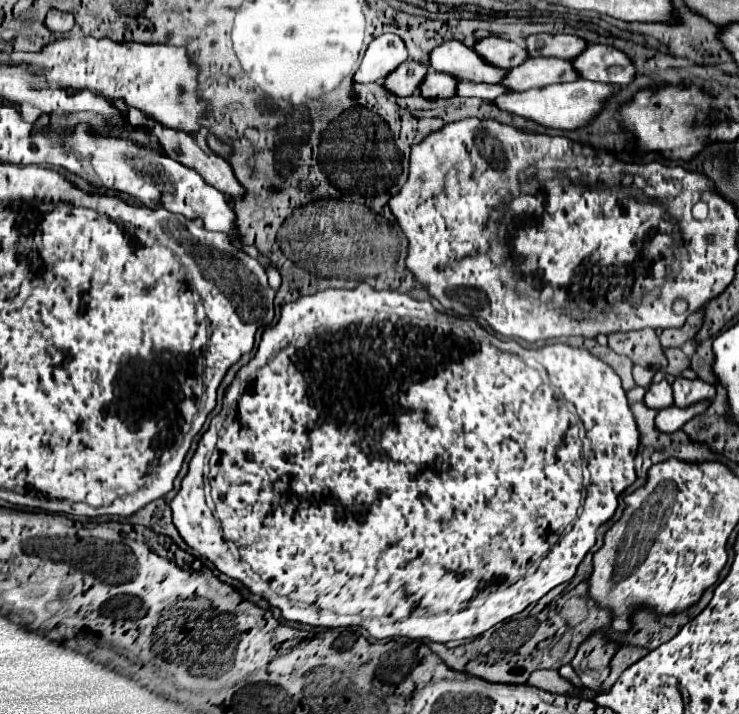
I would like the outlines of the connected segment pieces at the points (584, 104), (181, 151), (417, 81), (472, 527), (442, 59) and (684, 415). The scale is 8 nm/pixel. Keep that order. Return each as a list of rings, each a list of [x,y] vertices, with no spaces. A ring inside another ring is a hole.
[[[578,80],[578,82],[544,86],[544,88],[538,88],[538,90],[502,94],[502,98],[496,98],[494,106],[498,106],[502,112],[516,114],[520,118],[532,120],[532,122],[536,122],[536,124],[540,124],[544,128],[574,130],[574,128],[580,128],[580,126],[590,124],[590,120],[602,108],[604,100],[610,98],[610,96],[612,96],[612,88],[608,84],[590,82],[590,80]]]
[[[128,110],[128,112],[126,112],[126,124],[132,126],[132,128],[144,128],[150,136],[154,136],[154,138],[158,140],[158,144],[162,146],[162,150],[164,150],[170,158],[178,160],[180,164],[184,164],[184,166],[188,166],[188,168],[194,168],[208,184],[212,184],[212,186],[218,188],[220,192],[230,194],[232,198],[242,196],[242,186],[240,186],[238,180],[234,178],[234,172],[232,172],[230,164],[208,148],[206,134],[202,134],[202,132],[198,132],[198,134],[186,134],[186,132],[182,132],[182,130],[170,130],[170,128],[166,128],[166,126],[158,126],[158,122],[154,122],[152,118],[146,118],[146,114],[142,114],[142,110]]]
[[[404,62],[398,70],[390,72],[384,80],[384,88],[394,96],[412,96],[418,92],[428,68],[420,62]]]
[[[362,282],[352,290],[320,290],[284,304],[278,324],[264,330],[256,356],[250,364],[240,368],[237,377],[242,382],[242,394],[236,410],[232,410],[218,437],[202,435],[200,438],[188,472],[170,502],[172,524],[184,542],[198,554],[206,556],[222,574],[240,580],[248,590],[252,590],[252,594],[258,594],[272,606],[280,608],[286,620],[300,624],[328,629],[362,626],[376,640],[388,640],[392,636],[430,638],[432,642],[442,644],[452,640],[472,640],[494,624],[520,614],[526,606],[538,602],[558,584],[568,582],[570,576],[576,574],[576,568],[588,550],[596,544],[600,526],[614,516],[618,496],[636,480],[634,456],[638,454],[640,434],[620,378],[606,362],[582,346],[550,344],[538,350],[528,350],[512,340],[498,340],[476,320],[438,312],[432,302],[418,302],[398,290],[374,290]],[[474,338],[480,338],[484,344],[474,344]],[[562,400],[576,406],[578,412],[576,424],[580,428],[578,436],[582,440],[584,462],[582,476],[578,476],[576,482],[568,476],[568,472],[572,472],[572,460],[568,462],[556,458],[556,436],[560,434],[558,440],[564,446],[566,432],[572,424],[572,412],[562,406]],[[372,406],[382,406],[380,410],[384,412],[380,436],[374,432],[366,440],[358,436],[354,438],[358,432],[354,424],[364,426],[368,420],[368,408]],[[585,466],[590,472],[590,484],[582,488]],[[209,470],[211,496],[216,504],[214,512],[204,500],[204,480]]]
[[[448,40],[428,54],[428,66],[436,72],[450,74],[458,80],[470,82],[488,82],[496,84],[504,78],[506,70],[486,64],[472,48],[464,46],[458,40]]]
[[[698,402],[696,406],[688,406],[688,408],[670,406],[666,410],[660,410],[656,416],[656,430],[672,434],[672,432],[680,430],[690,418],[694,418],[696,414],[706,410],[706,406],[708,406],[708,402]]]

